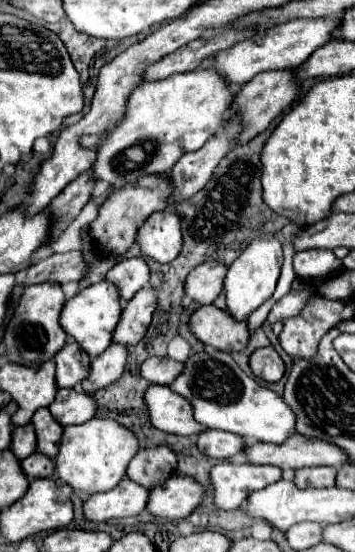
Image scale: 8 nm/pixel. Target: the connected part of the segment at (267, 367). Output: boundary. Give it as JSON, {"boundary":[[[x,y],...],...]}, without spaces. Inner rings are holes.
{"boundary":[[[271,345],[253,351],[249,365],[251,365],[251,371],[255,373],[255,377],[269,381],[269,383],[279,381],[285,373],[285,363]]]}

